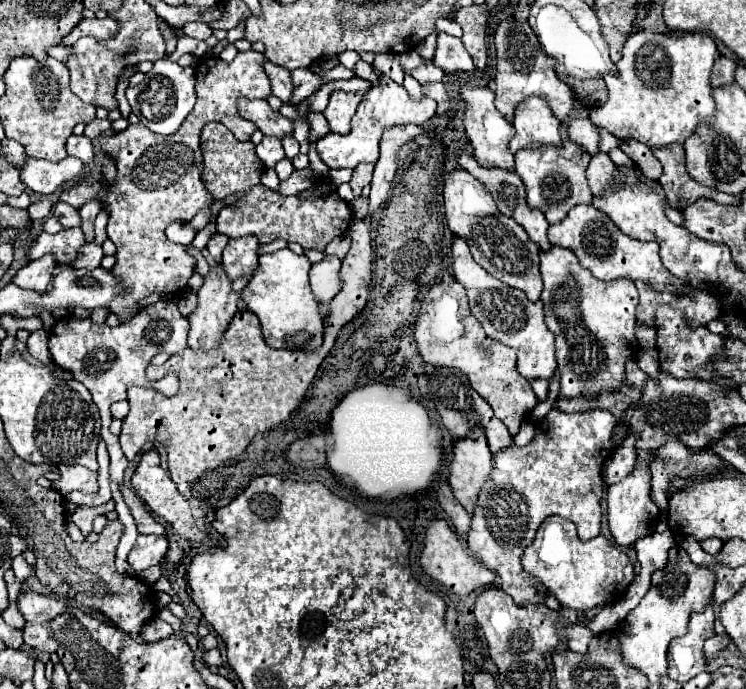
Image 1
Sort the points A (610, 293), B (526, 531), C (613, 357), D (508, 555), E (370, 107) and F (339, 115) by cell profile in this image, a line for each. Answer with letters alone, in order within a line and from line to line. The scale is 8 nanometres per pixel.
A C
B D
E
F

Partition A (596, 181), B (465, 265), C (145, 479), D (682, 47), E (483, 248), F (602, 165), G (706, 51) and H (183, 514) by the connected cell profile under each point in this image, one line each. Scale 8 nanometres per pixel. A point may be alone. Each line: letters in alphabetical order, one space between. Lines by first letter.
A F
B
C H
D G
E

